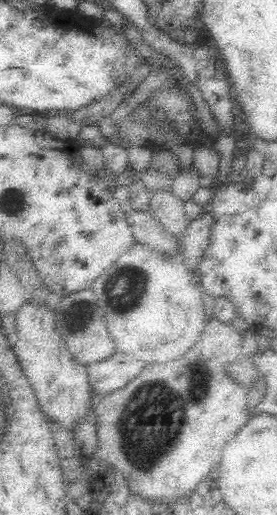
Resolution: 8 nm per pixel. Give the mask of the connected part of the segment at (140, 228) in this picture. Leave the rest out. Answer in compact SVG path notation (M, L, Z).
M127 207L127 218L138 244L144 244L149 248L165 246L167 242L165 227L149 212L136 212Z

